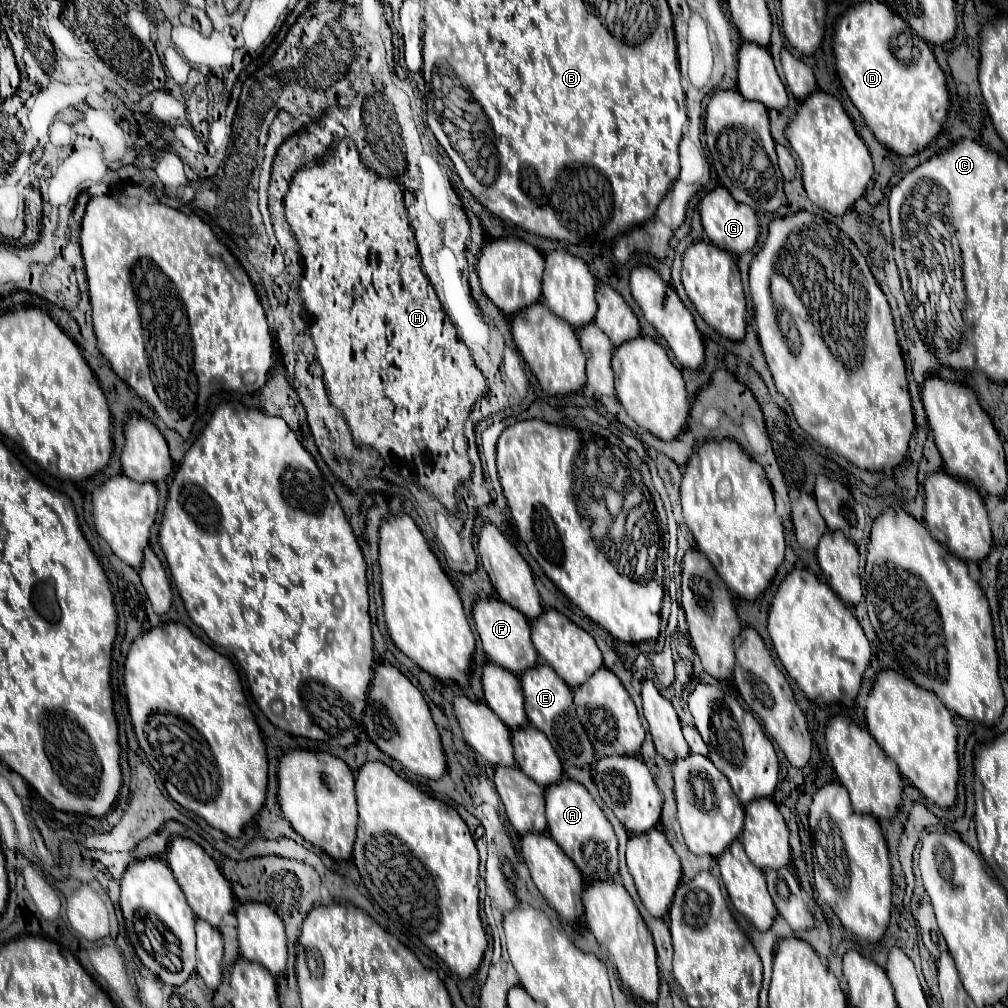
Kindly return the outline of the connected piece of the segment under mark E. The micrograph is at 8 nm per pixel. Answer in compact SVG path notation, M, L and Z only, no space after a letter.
M541 663L533 669L527 669L521 675L521 685L523 685L523 693L525 693L525 711L527 711L529 723L547 735L547 739L551 741L553 749L557 751L559 759L573 767L593 765L595 749L583 729L583 723L577 717L571 687L565 685L563 679L545 663Z

